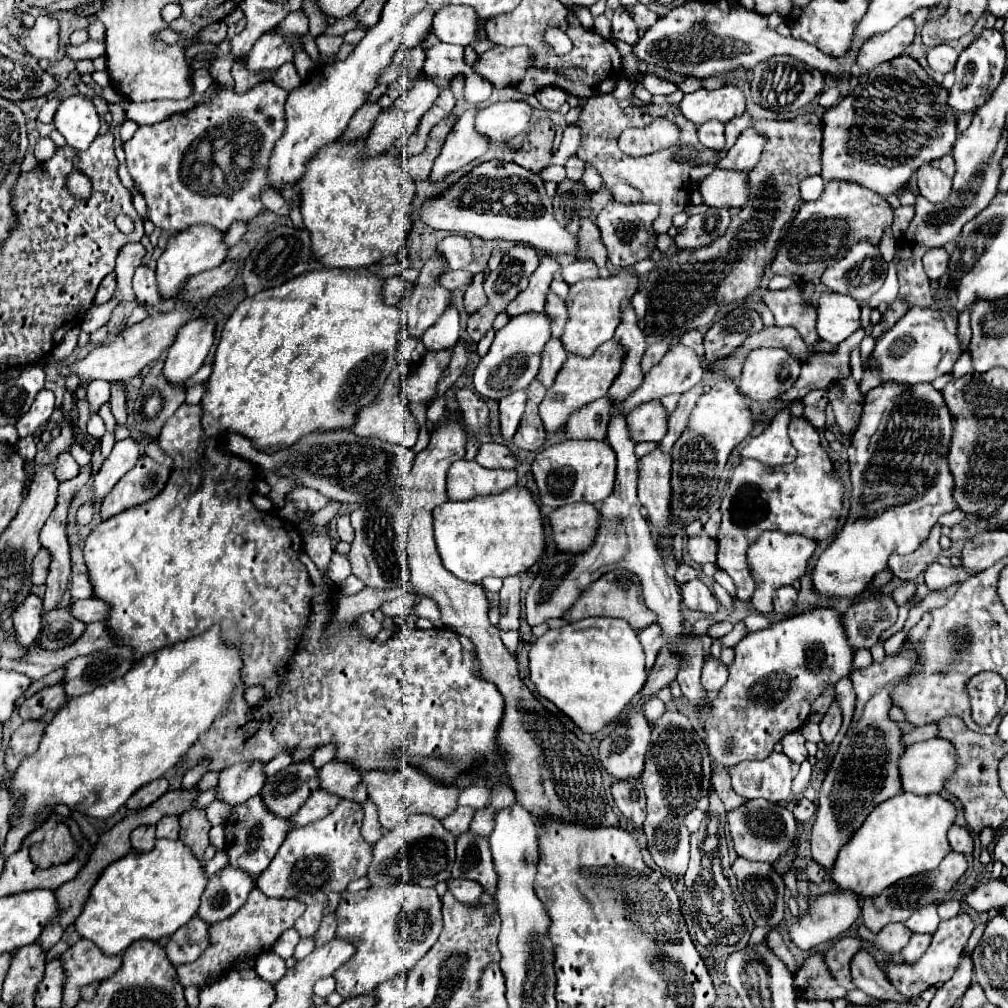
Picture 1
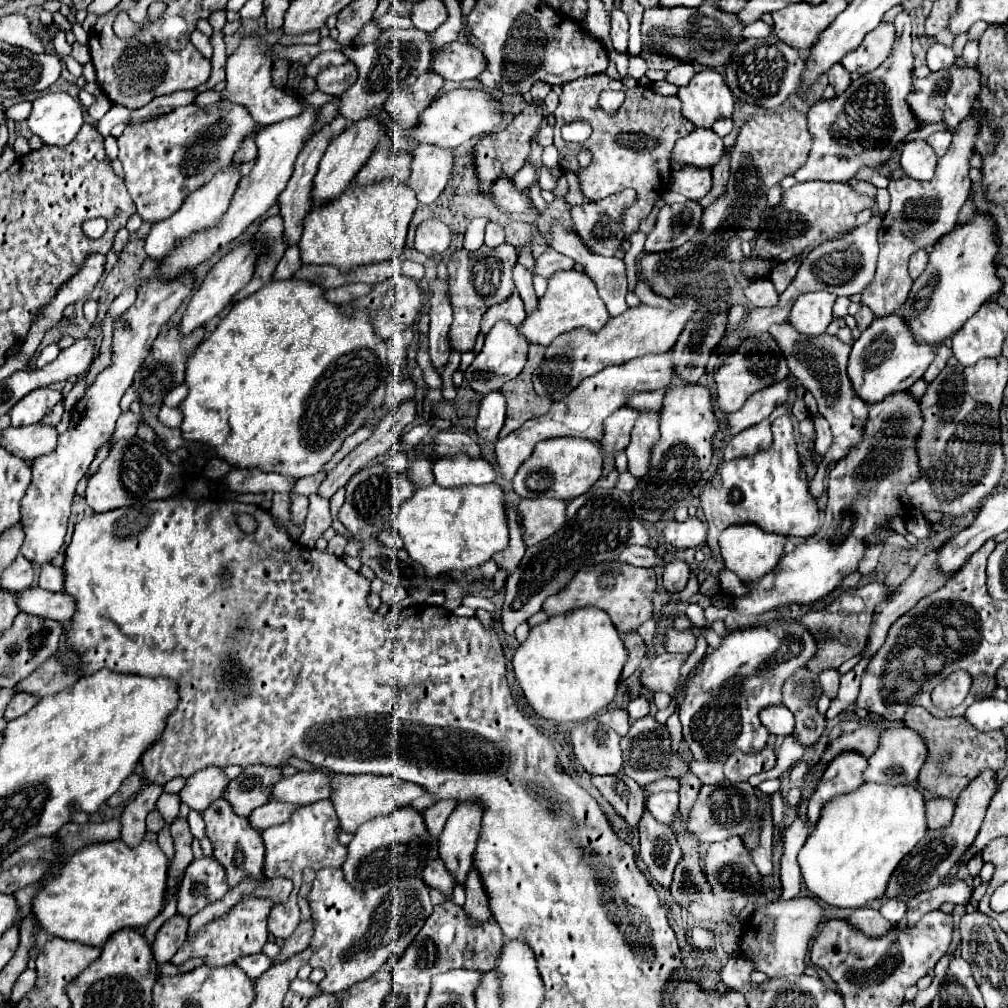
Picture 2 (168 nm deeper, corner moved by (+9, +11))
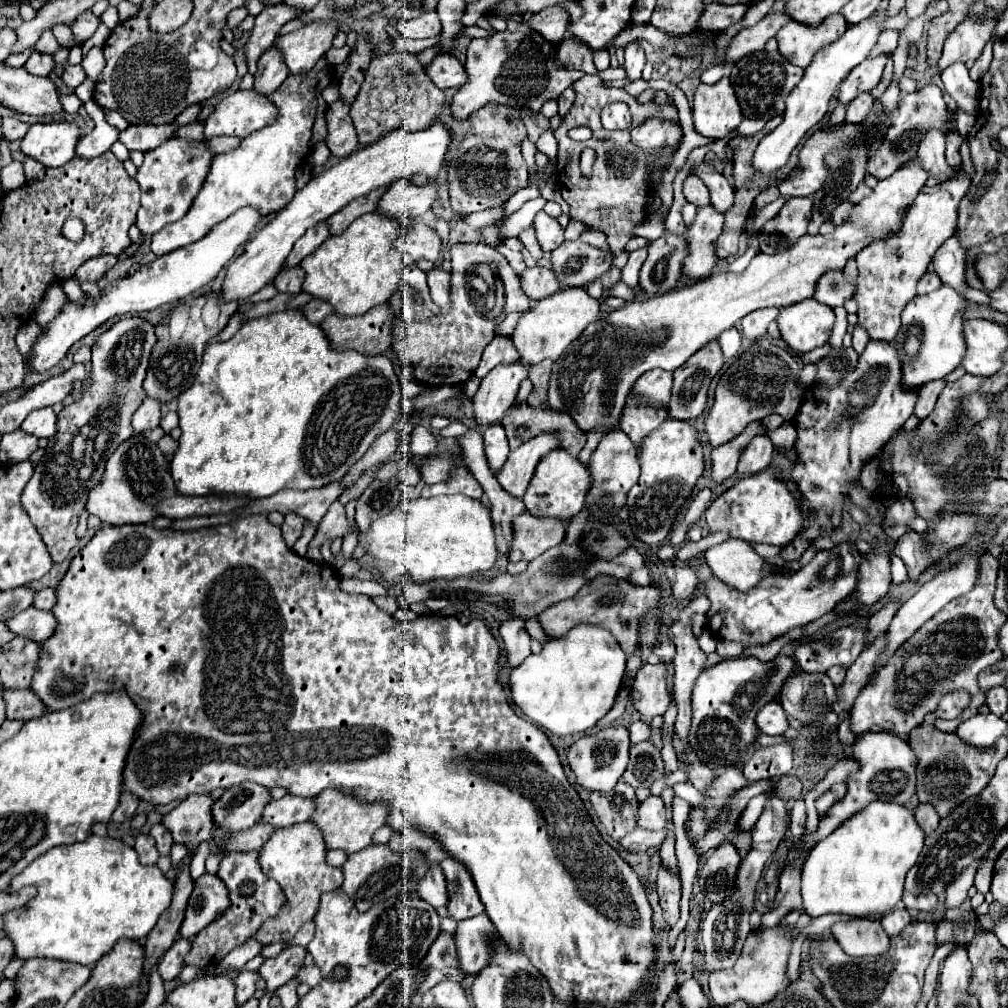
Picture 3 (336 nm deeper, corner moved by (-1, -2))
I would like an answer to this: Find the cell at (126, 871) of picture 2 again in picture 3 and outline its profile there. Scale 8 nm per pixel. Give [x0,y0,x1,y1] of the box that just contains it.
[5,835,173,965]

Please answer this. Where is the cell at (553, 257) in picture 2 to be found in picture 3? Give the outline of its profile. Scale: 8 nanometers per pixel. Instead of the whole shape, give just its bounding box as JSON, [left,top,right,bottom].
[521,265,561,301]

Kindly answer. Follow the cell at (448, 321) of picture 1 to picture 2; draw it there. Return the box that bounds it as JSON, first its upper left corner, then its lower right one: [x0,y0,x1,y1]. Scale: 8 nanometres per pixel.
[464,217,488,252]

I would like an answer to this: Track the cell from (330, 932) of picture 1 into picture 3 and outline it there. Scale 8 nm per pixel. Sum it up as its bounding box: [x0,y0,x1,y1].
[259,945,307,991]

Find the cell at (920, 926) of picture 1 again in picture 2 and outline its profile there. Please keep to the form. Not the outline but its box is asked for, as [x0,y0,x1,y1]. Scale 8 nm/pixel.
[879,898,907,924]

